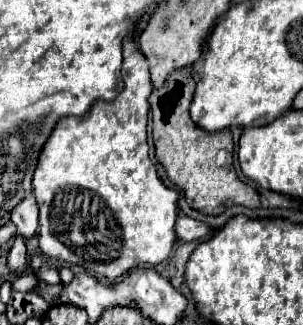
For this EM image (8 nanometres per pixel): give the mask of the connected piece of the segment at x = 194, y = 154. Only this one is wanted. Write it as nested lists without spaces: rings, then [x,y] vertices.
[[[182,68],[172,72],[172,76],[168,76],[164,88],[152,92],[150,96],[152,122],[154,122],[152,136],[154,136],[158,162],[166,168],[168,178],[184,190],[188,204],[198,212],[222,214],[232,206],[258,208],[260,206],[258,192],[252,186],[240,182],[232,162],[224,166],[216,164],[218,150],[226,150],[228,158],[232,158],[230,156],[234,148],[232,132],[228,128],[218,132],[208,132],[190,118],[190,104],[192,104],[194,90],[196,90],[196,82],[192,76],[192,68]]]

